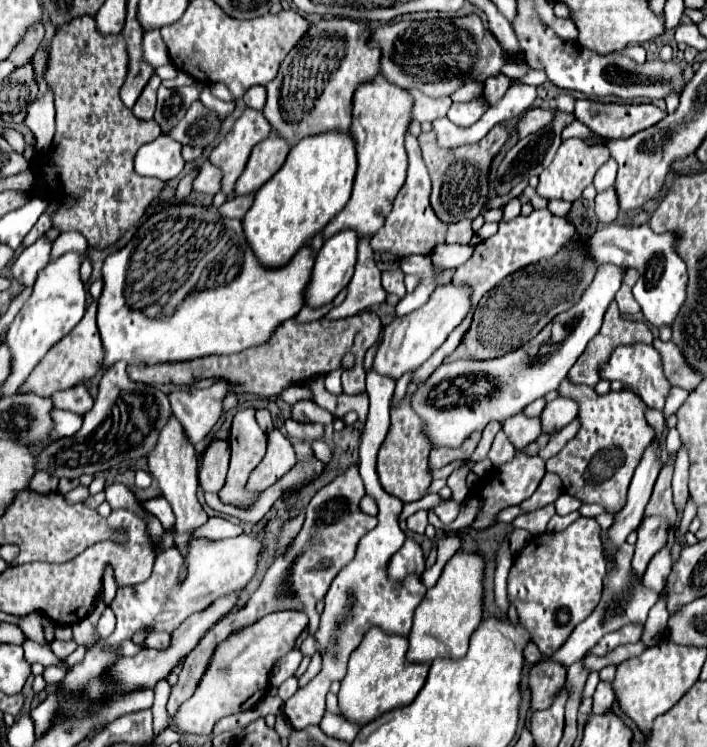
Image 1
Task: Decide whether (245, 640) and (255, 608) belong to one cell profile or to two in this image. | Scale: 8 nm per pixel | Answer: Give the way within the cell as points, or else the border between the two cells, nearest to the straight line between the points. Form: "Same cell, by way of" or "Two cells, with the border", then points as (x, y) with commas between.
Two cells, with the border (218, 645), (224, 642), (232, 633), (249, 626), (249, 624), (253, 624), (253, 622), (257, 622), (263, 616), (283, 611)

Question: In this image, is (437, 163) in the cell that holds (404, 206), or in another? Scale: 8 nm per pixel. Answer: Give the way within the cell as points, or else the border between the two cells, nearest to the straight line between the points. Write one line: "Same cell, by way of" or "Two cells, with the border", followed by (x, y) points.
Two cells, with the border (418, 138), (422, 157), (430, 174), (430, 203), (433, 212), (436, 212), (437, 218), (445, 224), (456, 224), (458, 221), (463, 220), (472, 221)

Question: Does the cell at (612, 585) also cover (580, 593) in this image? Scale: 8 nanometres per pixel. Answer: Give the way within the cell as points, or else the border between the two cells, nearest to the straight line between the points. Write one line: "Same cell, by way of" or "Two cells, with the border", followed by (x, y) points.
Two cells, with the border (552, 659), (553, 654), (565, 644), (573, 630), (585, 618), (588, 618), (599, 605), (602, 596), (602, 581), (609, 566)

